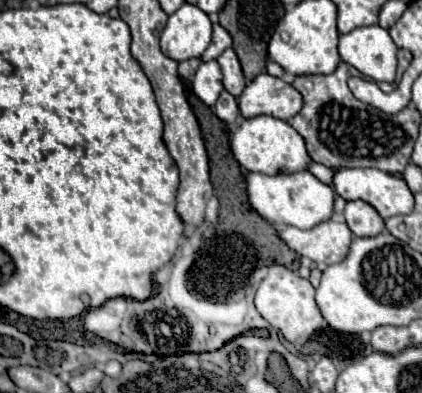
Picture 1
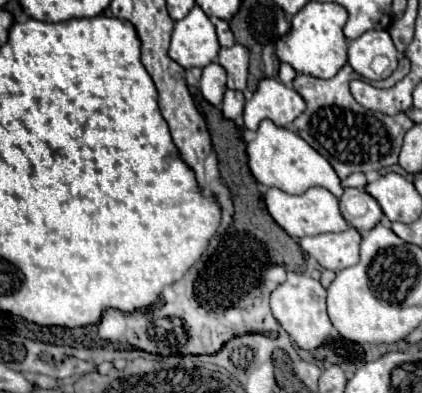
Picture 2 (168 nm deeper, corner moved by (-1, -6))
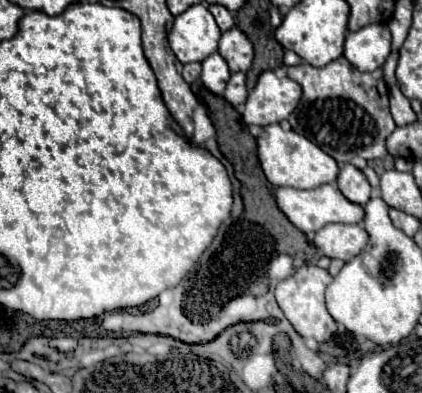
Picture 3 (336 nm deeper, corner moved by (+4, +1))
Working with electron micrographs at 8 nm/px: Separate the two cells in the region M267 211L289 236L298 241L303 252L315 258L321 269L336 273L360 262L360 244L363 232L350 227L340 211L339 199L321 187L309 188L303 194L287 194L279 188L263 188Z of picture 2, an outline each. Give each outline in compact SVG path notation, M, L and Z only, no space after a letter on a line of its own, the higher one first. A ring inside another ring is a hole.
M263 188L262 191L268 214L296 241L326 232L344 232L350 227L350 224L341 215L339 199L325 188L309 188L307 192L298 195L287 194L279 188Z
M349 227L344 232L326 232L298 240L303 252L315 258L321 269L336 273L360 262L360 244L363 232Z

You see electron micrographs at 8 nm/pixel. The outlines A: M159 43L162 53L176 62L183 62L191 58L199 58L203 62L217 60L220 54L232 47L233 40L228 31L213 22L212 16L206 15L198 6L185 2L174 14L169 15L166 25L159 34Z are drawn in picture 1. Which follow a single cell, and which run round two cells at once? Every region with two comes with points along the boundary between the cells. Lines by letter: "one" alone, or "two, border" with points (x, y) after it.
A: two, border (213, 22), (212, 35), (200, 56), (201, 58)

